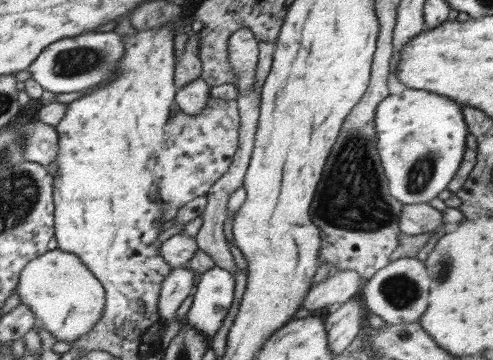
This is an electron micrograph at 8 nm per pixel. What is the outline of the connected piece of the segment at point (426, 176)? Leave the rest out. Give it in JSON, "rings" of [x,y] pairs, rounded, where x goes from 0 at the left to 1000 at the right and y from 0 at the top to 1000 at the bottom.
{"rings":[[[826,244],[811,261],[787,264],[763,300],[761,361],[765,417],[779,467],[793,544],[822,567],[862,567],[907,525],[917,489],[931,472],[951,372],[939,300],[919,278],[880,256]]]}

